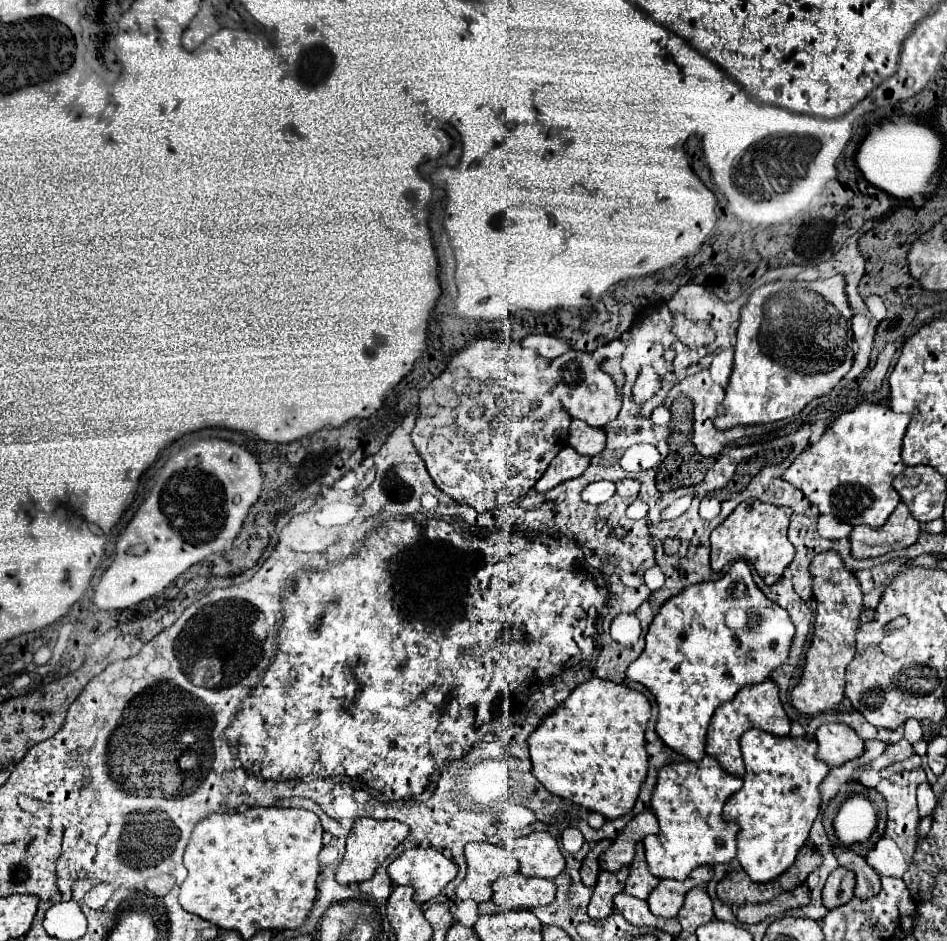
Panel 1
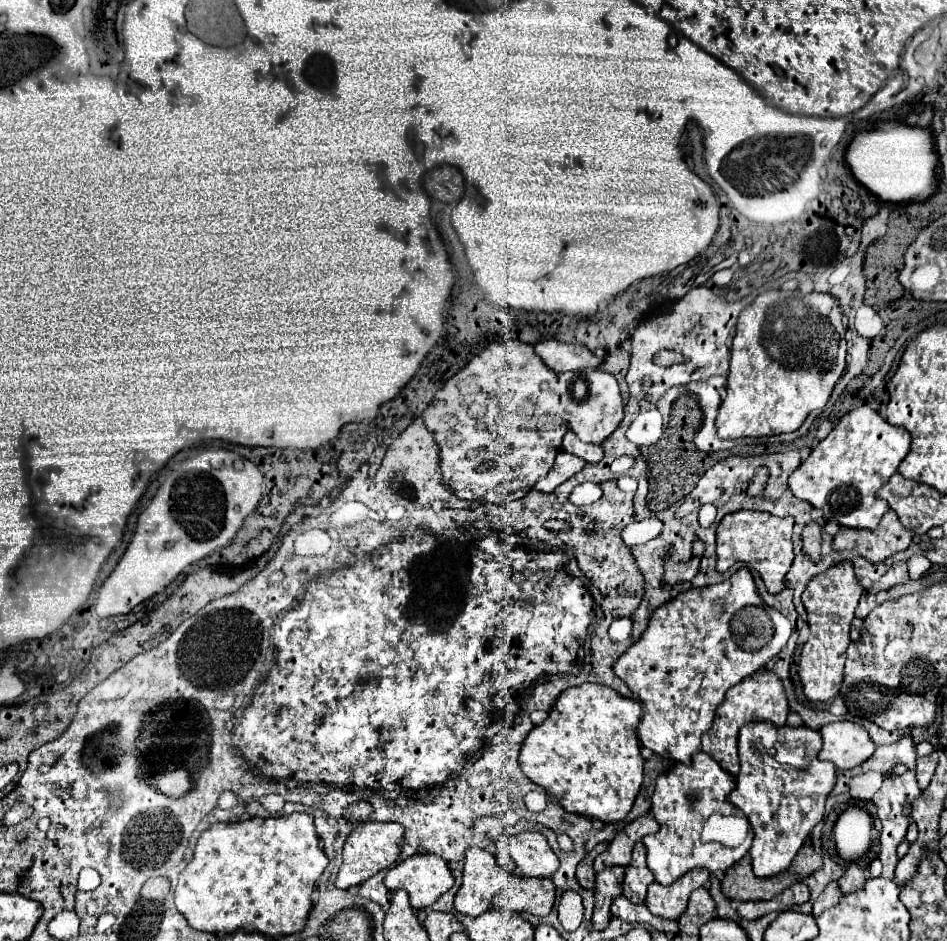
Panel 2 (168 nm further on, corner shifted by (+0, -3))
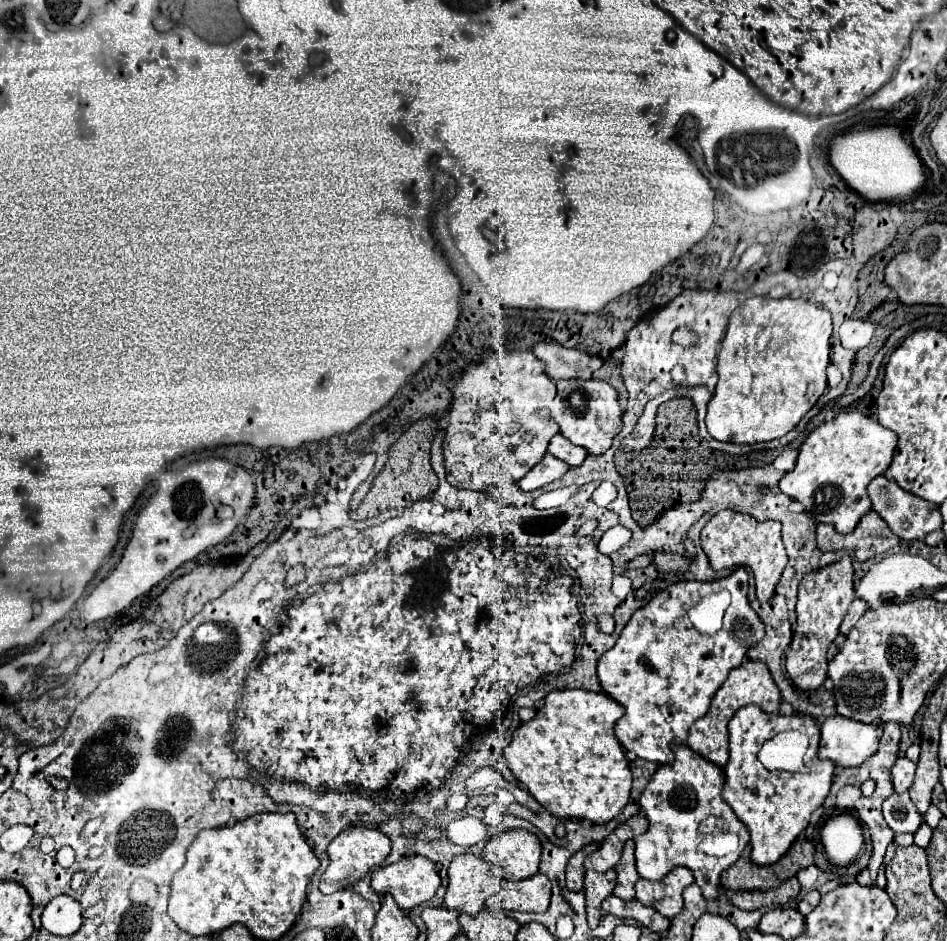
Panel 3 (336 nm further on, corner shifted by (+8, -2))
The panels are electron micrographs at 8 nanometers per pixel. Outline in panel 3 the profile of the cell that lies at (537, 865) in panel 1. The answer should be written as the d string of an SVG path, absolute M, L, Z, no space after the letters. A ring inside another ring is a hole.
M508 830L494 836L484 848L484 860L496 856L506 880L524 880L538 872L540 840L528 830Z

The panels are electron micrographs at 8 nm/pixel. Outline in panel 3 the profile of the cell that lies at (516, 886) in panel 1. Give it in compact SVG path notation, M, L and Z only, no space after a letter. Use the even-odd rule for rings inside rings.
M542 874L518 882L502 882L504 910L516 912L546 912L550 904L550 880Z

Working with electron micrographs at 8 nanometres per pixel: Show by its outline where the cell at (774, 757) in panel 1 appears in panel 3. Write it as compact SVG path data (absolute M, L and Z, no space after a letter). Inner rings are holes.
M750 704L734 712L728 732L730 732L730 760L724 768L726 782L722 788L722 796L728 802L728 806L734 810L734 814L750 830L752 862L760 866L774 864L776 860L780 860L780 856L784 856L784 852L788 852L796 836L802 830L806 830L812 812L824 804L824 798L828 796L834 780L836 762L816 758L820 742L820 726L812 716L764 714L762 708ZM786 730L800 730L810 738L810 748L806 748L806 754L802 758L806 772L770 772L762 766L762 762L756 756L766 740Z

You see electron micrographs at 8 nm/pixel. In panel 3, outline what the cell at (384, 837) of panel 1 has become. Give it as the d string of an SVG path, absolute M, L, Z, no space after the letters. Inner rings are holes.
M354 826L354 828L340 832L328 846L330 866L320 876L320 892L334 894L336 890L356 884L360 878L364 878L368 874L370 868L380 866L388 854L390 854L390 838L386 834L382 834L378 828Z

